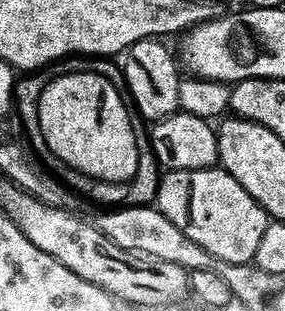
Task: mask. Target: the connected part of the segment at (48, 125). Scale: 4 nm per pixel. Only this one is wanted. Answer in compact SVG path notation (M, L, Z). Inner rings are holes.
M81 70L65 71L64 76L53 75L40 95L38 106L38 122L42 134L46 138L46 146L55 154L57 161L76 168L82 174L92 176L96 180L108 180L112 184L123 184L131 181L131 176L142 168L142 151L136 141L136 132L132 129L132 116L129 105L122 95L121 89L111 84L104 76L96 72Z

